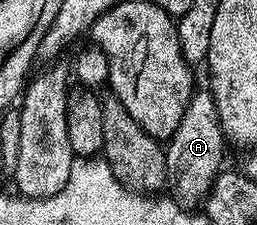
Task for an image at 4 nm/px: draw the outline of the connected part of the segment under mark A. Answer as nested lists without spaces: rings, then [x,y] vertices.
[[[197,88],[188,101],[186,111],[182,115],[182,123],[178,123],[174,135],[167,138],[164,150],[170,193],[177,203],[185,207],[196,207],[203,202],[216,174],[221,172],[224,145],[226,146],[226,138],[211,92],[207,88]]]

